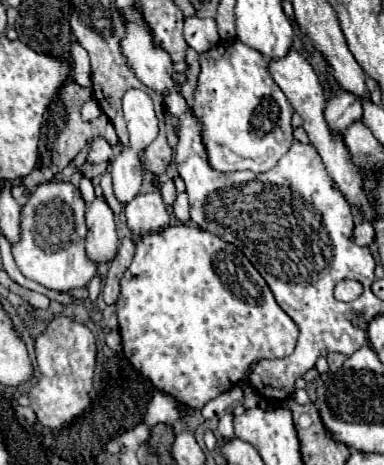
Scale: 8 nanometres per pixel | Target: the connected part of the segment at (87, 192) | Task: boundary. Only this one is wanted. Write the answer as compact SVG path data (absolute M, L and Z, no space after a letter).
M82 176L78 190L80 190L80 194L82 194L82 198L84 198L84 202L86 202L86 204L92 204L92 200L96 200L96 196L94 196L94 188L92 188L90 178Z

